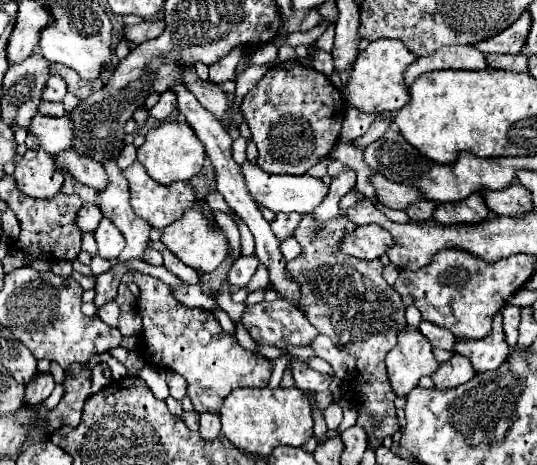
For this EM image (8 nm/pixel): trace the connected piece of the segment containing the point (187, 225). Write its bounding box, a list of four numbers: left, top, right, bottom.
[162,198,228,274]

